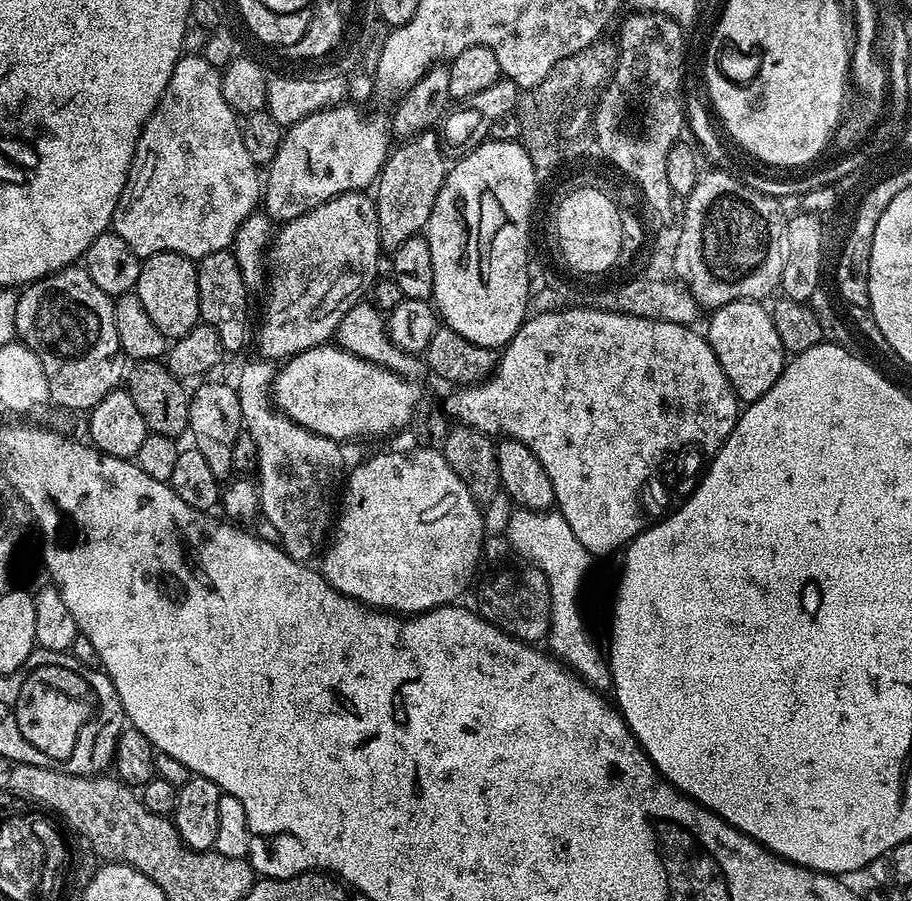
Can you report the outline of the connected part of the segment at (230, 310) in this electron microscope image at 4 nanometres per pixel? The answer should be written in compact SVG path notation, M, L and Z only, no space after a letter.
M225 250L223 252L215 252L214 254L206 254L196 264L196 277L198 278L198 310L200 311L200 319L203 323L209 324L212 329L218 334L218 338L222 342L225 353L232 354L232 352L240 352L244 348L244 339L249 339L250 328L248 332L248 295L250 295L250 289L248 283L242 278L242 270L238 266L235 255L231 251Z

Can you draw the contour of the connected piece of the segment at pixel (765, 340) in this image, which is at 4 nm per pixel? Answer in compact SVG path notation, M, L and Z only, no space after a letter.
M735 300L715 309L708 320L706 339L714 350L730 386L736 392L737 401L753 404L778 382L784 372L786 353L778 330L774 330L771 311L755 300Z

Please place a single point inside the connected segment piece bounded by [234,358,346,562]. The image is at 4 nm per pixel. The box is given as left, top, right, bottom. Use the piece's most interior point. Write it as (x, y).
(299, 472)

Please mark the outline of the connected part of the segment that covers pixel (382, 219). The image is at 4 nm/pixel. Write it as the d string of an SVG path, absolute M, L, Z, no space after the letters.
M435 131L423 132L396 147L391 149L374 185L380 246L384 250L400 248L407 239L421 235L427 229L434 202L442 190L450 167L449 161L444 161L445 149L441 137Z

